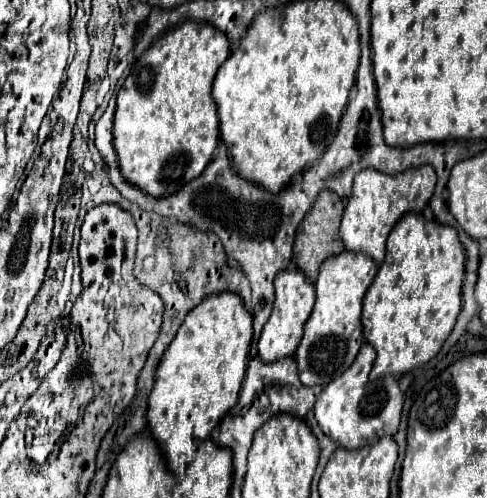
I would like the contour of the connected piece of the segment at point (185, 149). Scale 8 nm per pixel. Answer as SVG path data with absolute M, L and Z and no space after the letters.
M187 20L167 30L149 46L149 50L141 54L137 66L117 94L113 128L113 146L119 158L121 174L127 182L161 198L175 194L187 182L199 178L219 142L219 120L215 102L211 100L211 84L219 66L229 58L229 52L229 40L221 30L215 30L215 26L207 22Z

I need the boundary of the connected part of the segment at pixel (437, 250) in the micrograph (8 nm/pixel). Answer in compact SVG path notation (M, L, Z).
M405 214L397 224L395 224L395 230L391 230L389 238L387 238L387 256L383 260L383 264L379 266L379 272L373 280L373 284L369 286L365 298L363 298L363 336L365 340L375 348L377 352L377 360L373 364L373 370L371 370L371 378L379 378L379 376L397 376L397 374L403 374L403 372L409 372L421 364L427 364L443 346L443 342L447 340L447 336L451 334L455 322L457 322L457 316L461 312L461 286L463 286L463 278L465 278L465 250L459 242L459 236L457 232L451 228L451 226L445 226L437 220L425 220L423 214Z

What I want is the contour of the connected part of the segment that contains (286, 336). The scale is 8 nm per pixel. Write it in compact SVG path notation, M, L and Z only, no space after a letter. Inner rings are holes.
M299 268L291 270L281 270L275 276L275 304L271 310L271 316L267 324L263 326L261 338L259 338L259 358L263 362L275 362L279 358L291 356L301 340L303 334L303 324L307 322L315 302L315 288L311 282L307 282L307 276Z

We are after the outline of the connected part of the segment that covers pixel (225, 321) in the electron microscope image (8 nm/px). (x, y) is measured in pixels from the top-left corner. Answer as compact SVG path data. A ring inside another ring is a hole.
M221 292L207 296L187 314L175 340L163 354L149 396L147 418L149 430L173 472L195 456L195 438L207 438L221 422L223 414L227 414L227 410L237 402L241 382L245 378L251 336L253 316L245 310L243 300L233 292Z

